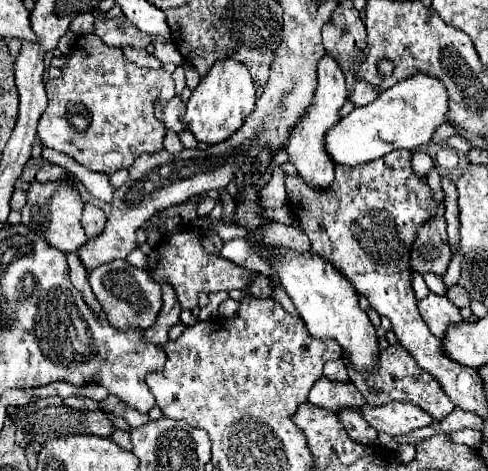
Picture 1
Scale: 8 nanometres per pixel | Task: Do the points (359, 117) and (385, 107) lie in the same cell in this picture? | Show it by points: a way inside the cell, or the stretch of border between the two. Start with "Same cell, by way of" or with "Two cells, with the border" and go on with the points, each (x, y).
Same cell, by way of (372, 111)

